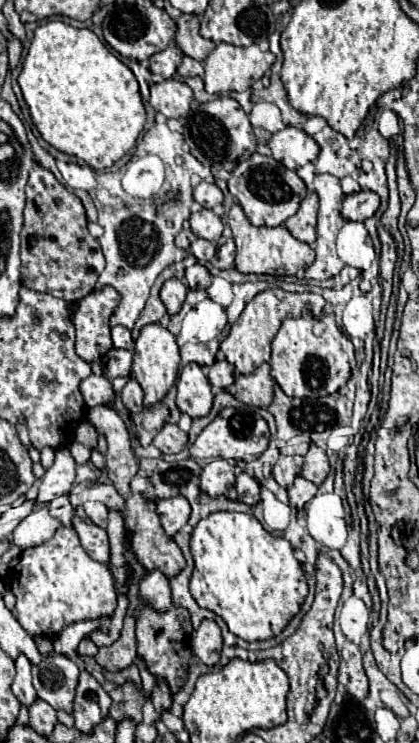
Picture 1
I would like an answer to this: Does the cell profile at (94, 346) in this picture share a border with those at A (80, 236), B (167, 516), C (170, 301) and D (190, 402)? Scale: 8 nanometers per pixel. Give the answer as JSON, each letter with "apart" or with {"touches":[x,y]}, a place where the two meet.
{"A":{"touches":[85,295]},"B":"apart","C":"apart","D":"apart"}

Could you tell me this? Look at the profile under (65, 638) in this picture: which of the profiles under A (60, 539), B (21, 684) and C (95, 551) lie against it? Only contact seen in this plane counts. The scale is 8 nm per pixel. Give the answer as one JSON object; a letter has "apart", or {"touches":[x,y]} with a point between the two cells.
{"A":{"touches":[73,624]},"B":"apart","C":"apart"}

